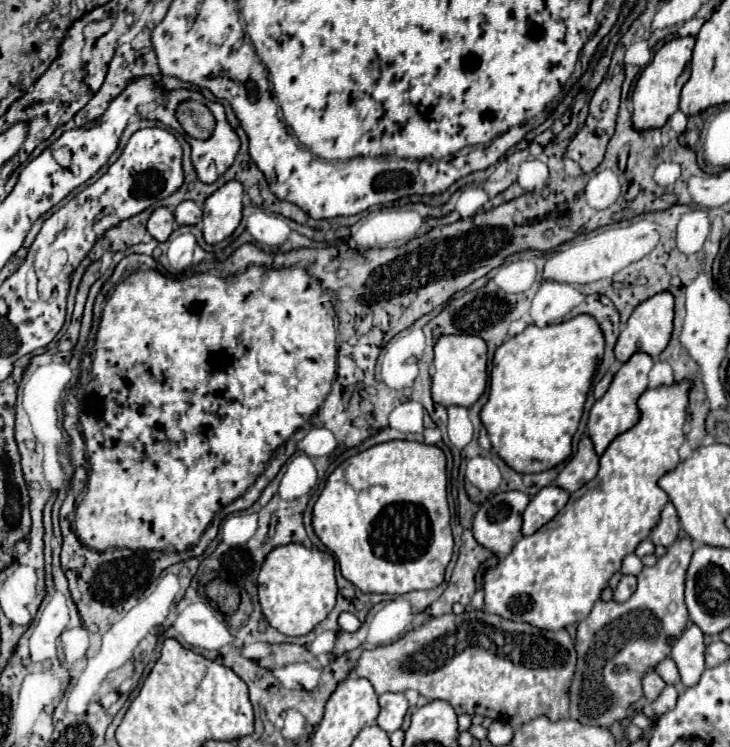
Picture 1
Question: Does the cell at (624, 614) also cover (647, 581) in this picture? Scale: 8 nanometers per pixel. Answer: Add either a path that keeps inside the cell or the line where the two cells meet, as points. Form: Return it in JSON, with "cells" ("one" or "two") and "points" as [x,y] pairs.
{"cells":"one","points":[[628,606]]}

